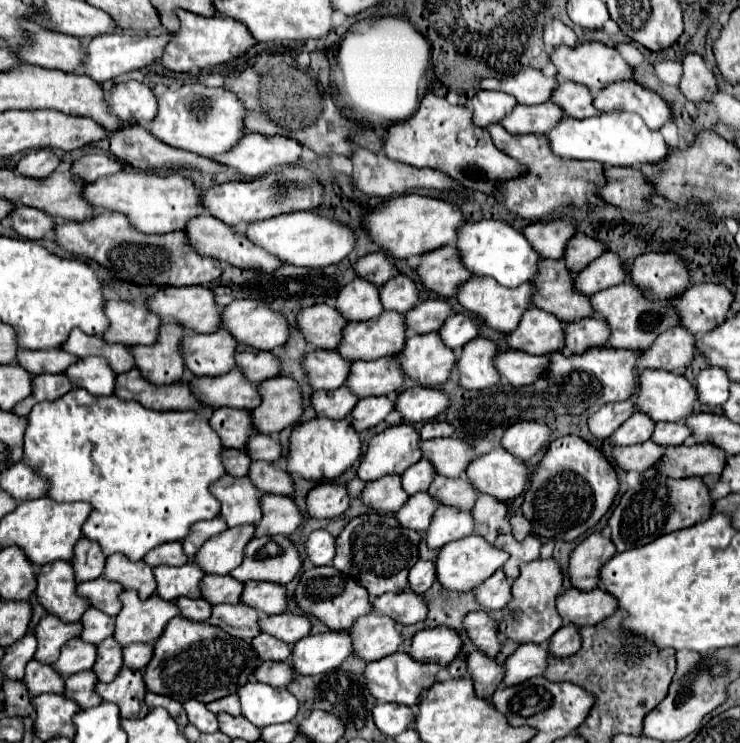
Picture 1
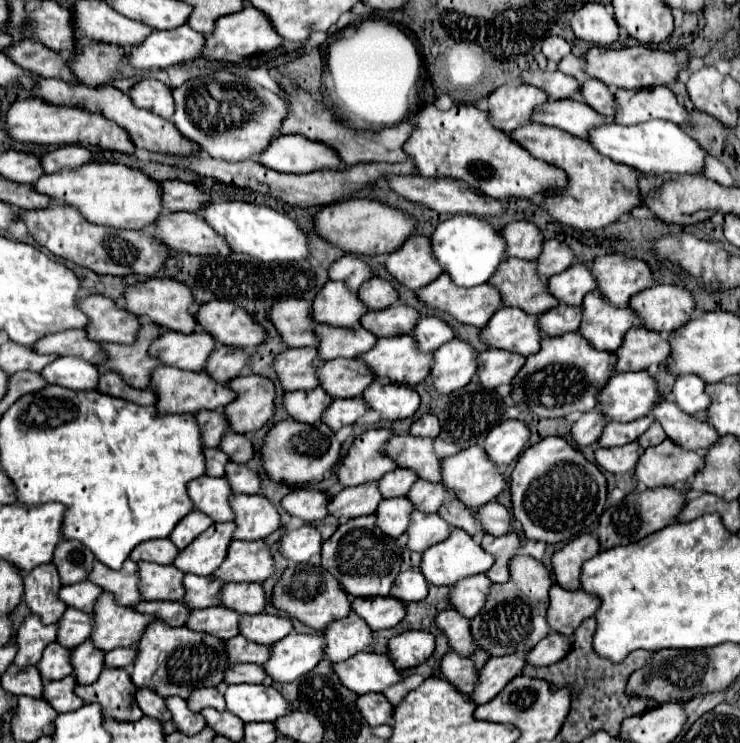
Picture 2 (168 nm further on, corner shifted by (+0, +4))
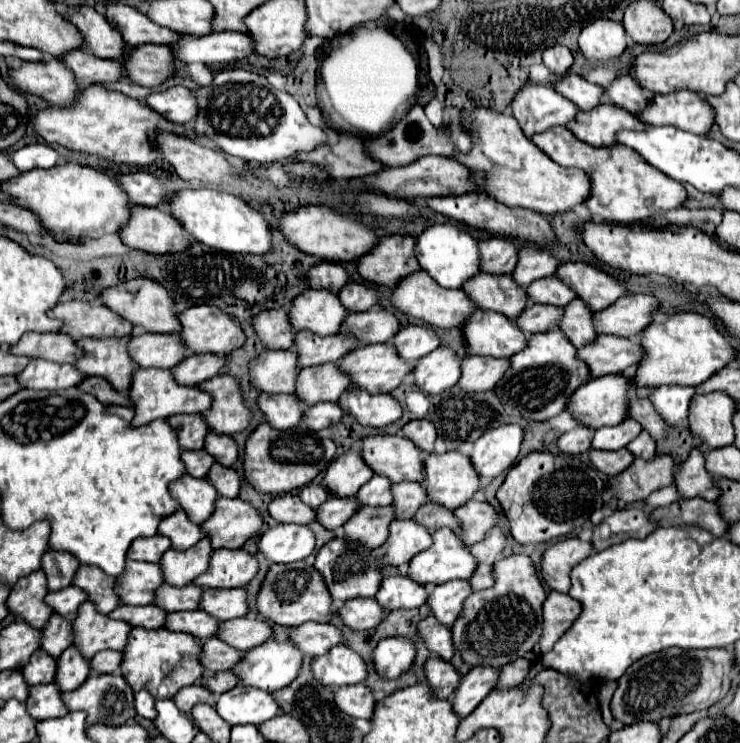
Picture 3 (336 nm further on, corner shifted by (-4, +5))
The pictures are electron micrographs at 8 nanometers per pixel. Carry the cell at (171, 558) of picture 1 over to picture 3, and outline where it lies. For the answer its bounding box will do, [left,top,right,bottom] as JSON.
[127,535,171,563]

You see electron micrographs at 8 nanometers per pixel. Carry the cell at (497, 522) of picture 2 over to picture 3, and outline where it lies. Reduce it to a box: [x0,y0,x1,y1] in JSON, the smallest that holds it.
[453,499,497,547]

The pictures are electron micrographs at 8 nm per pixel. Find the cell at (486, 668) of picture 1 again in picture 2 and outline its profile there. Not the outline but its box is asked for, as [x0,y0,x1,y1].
[441,650,479,696]

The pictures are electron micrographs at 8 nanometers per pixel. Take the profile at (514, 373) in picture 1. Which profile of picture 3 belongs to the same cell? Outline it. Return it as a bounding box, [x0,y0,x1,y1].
[459,357,507,391]

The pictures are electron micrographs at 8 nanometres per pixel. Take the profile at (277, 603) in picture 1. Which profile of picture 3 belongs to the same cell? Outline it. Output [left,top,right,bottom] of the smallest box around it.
[199,589,247,621]

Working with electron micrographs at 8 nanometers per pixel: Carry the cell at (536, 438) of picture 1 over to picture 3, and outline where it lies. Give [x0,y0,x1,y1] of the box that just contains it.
[469,425,523,483]

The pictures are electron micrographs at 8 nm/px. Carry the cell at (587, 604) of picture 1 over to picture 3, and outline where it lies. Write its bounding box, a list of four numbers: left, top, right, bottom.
[541,591,579,653]

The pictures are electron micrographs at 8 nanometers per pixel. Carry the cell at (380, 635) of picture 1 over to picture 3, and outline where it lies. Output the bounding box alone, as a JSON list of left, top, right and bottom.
[289,623,343,657]

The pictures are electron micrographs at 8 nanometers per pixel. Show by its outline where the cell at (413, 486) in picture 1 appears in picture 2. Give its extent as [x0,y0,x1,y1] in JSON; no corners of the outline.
[379,468,419,498]

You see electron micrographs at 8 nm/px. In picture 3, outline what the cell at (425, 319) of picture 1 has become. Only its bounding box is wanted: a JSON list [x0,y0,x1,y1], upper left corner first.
[341,309,399,345]

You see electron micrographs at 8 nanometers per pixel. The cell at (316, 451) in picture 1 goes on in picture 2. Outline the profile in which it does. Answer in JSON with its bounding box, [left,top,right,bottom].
[261,418,341,486]

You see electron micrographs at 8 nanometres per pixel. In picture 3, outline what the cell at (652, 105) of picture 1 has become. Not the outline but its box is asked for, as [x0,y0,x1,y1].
[639,91,715,135]

